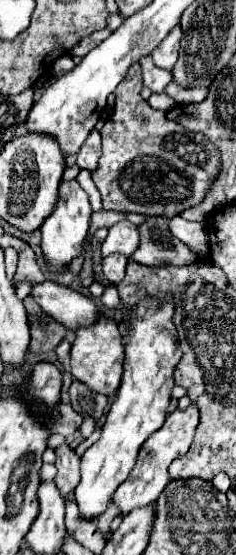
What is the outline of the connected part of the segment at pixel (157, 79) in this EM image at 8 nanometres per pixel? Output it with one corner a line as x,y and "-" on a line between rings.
143,57
139,63
141,63
141,69
143,69
143,83
145,83
145,87
149,87
153,93
163,93
165,85
173,79
173,75
169,71
157,69
151,63
151,57

